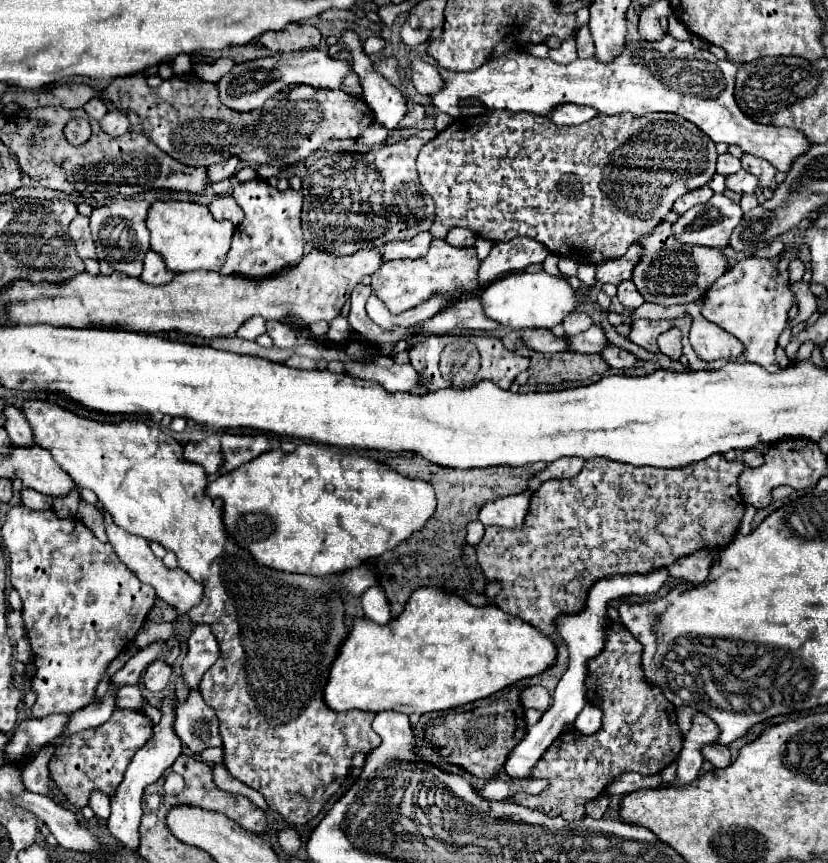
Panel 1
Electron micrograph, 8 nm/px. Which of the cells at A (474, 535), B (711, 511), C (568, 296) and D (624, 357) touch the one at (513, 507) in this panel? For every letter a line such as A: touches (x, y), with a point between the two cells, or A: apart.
A: touches (481, 522)
B: touches (522, 524)
C: apart
D: apart

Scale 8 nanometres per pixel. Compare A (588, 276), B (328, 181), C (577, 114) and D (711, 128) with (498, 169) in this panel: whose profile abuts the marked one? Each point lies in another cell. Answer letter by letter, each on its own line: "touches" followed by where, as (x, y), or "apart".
A: touches (588, 263)
B: touches (420, 180)
C: touches (569, 126)
D: touches (664, 111)

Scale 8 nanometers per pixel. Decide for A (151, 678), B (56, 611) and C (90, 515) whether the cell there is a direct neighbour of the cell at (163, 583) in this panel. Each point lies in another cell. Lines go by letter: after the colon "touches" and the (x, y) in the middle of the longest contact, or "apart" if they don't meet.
A: apart
B: touches (131, 569)
C: touches (105, 525)

